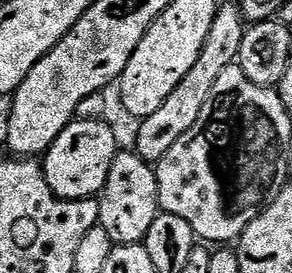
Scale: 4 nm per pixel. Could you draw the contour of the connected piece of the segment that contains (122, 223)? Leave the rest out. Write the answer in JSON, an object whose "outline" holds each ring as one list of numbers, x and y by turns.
{"outline":[[134,151,117,152,104,189,98,194,98,200,100,226,106,231,106,235,110,235,113,246,141,244,146,231,150,231,154,219,162,211,155,168]]}

